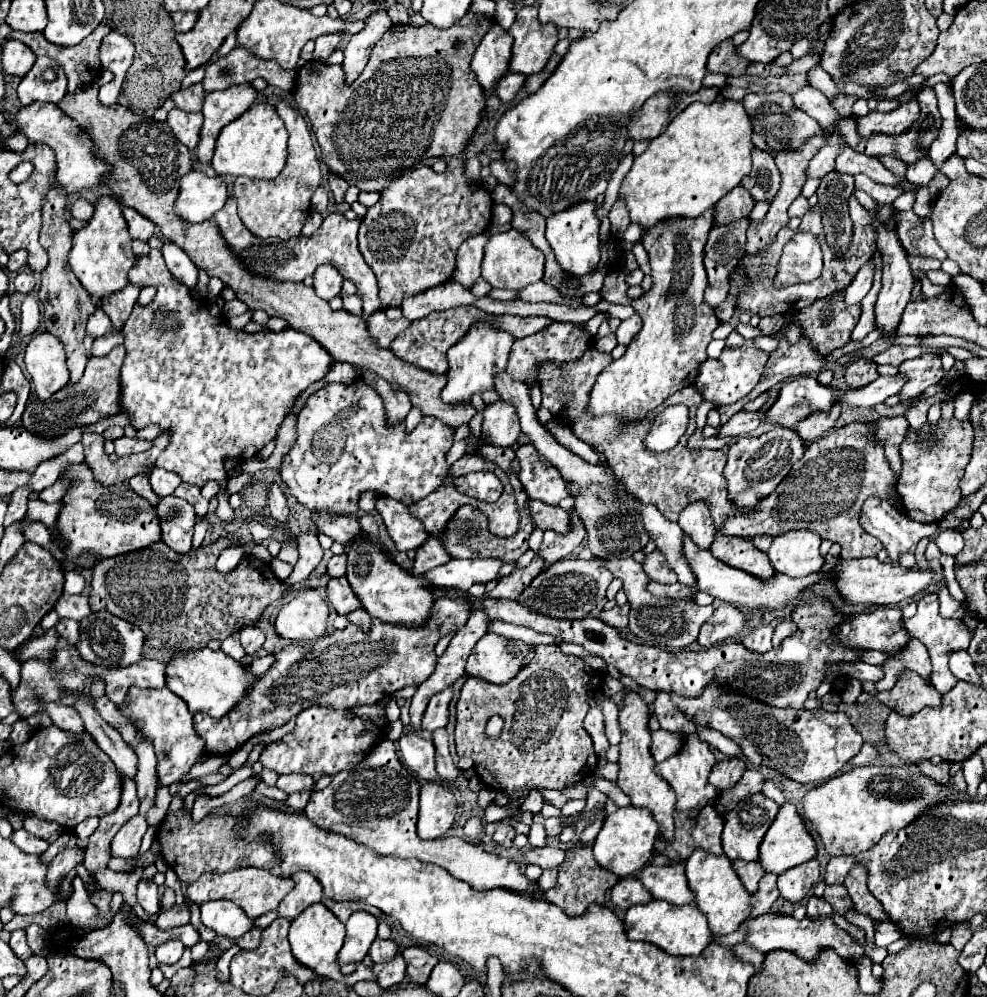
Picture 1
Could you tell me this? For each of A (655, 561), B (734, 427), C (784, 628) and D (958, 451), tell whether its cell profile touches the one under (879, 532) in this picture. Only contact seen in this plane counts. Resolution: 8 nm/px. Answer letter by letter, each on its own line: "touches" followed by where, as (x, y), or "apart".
A: apart
B: apart
C: apart
D: touches (919, 521)

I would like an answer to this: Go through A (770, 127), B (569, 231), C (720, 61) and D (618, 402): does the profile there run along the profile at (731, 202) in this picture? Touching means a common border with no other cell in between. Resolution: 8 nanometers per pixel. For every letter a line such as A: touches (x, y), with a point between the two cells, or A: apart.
A: apart
B: apart
C: apart
D: touches (714, 216)

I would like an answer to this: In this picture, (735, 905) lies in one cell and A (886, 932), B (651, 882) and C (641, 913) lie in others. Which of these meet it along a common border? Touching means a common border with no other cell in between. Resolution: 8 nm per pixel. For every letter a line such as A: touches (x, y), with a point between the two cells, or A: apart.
A: apart
B: touches (686, 882)
C: touches (704, 915)

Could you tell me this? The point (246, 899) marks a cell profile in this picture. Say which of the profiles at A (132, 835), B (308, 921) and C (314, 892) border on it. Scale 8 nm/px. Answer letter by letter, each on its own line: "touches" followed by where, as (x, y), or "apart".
A: apart
B: apart
C: touches (287, 893)

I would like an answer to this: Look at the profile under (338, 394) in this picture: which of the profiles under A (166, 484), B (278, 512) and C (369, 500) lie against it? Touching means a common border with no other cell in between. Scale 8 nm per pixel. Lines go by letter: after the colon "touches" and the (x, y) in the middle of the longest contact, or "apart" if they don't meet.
A: apart
B: touches (283, 487)
C: touches (362, 493)

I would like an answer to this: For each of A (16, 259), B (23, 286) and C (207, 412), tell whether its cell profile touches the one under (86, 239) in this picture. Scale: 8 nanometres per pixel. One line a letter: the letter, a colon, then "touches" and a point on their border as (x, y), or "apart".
A: apart
B: apart
C: touches (129, 269)

